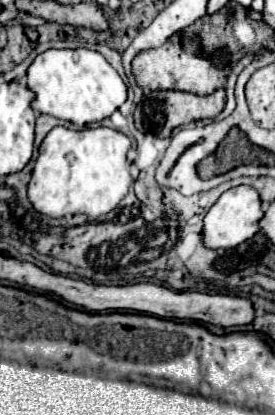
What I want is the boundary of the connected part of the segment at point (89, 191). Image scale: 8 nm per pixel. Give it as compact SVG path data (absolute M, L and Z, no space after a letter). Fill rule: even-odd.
M69 127L51 129L39 147L39 157L29 181L29 201L35 211L47 217L75 213L99 217L115 209L133 183L125 157L129 145L131 141L127 135L109 127L81 131Z

